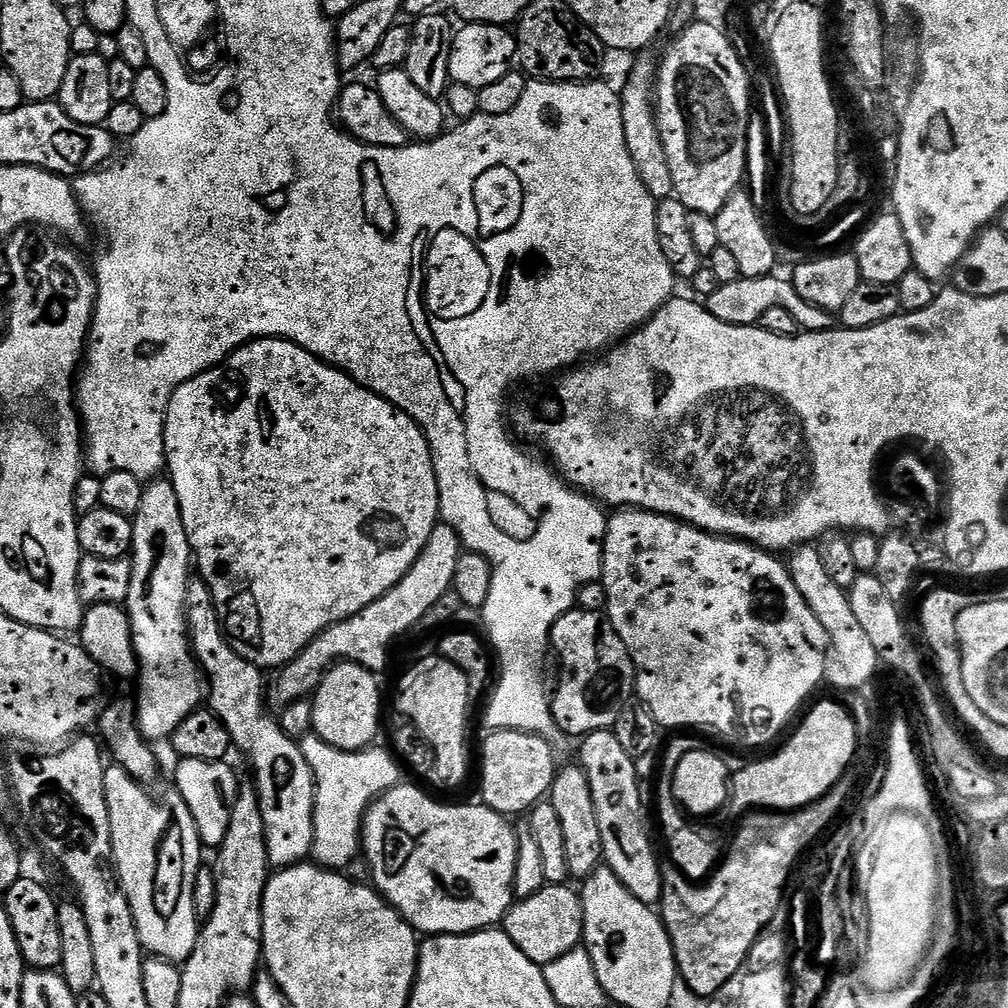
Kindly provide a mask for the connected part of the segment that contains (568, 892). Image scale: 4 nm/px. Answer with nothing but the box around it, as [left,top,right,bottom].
[502,884,584,966]

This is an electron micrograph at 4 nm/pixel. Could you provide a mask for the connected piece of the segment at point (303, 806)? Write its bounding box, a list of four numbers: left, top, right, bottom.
[186,578,316,870]

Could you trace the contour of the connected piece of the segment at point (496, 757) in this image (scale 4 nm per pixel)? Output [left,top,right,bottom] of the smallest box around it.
[479,730,558,818]

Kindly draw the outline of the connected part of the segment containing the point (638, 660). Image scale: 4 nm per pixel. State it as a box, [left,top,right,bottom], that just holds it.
[602,508,828,748]

